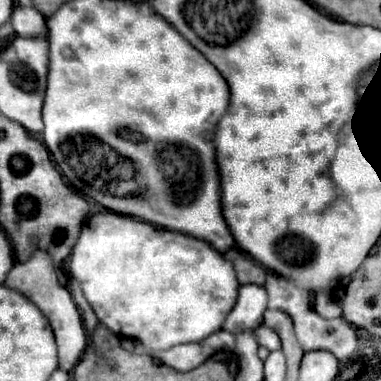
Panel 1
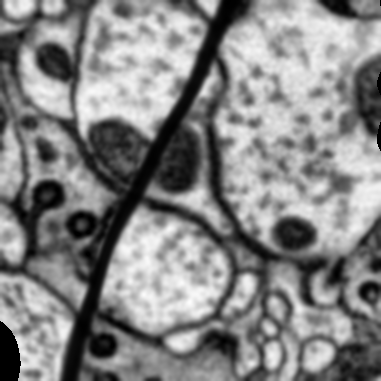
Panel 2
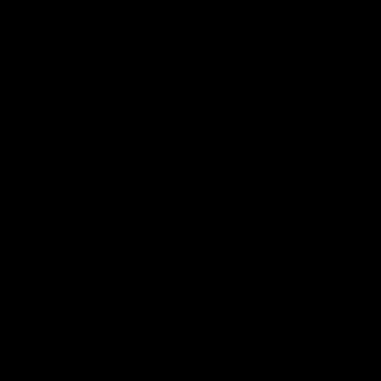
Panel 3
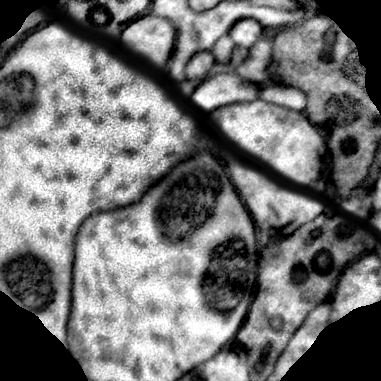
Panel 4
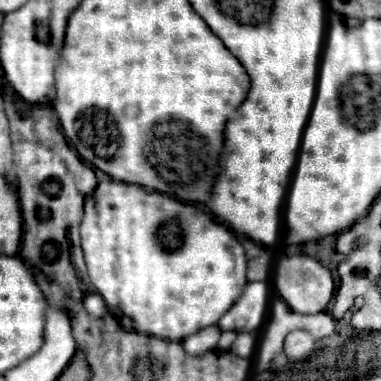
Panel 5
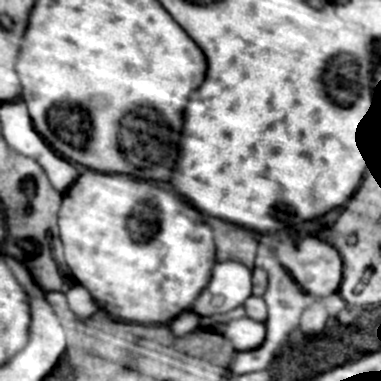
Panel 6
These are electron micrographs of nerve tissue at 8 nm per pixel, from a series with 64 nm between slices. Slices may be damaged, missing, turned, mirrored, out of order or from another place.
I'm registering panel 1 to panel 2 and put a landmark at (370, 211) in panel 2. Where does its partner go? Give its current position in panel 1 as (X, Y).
(370, 222)

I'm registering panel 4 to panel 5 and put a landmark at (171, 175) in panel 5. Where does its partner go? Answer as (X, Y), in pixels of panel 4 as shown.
(211, 194)

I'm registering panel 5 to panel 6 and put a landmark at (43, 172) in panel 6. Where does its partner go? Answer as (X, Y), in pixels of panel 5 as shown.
(66, 175)

